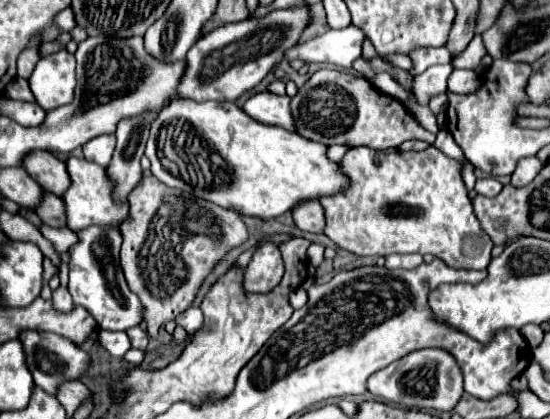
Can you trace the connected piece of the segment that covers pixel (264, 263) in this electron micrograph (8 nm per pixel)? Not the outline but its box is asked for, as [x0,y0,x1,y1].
[242,243,284,293]

